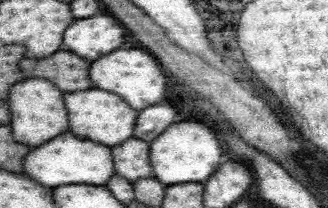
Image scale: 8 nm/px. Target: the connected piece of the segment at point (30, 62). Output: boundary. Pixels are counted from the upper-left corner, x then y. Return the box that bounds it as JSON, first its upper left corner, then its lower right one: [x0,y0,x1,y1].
[21,50,93,93]

